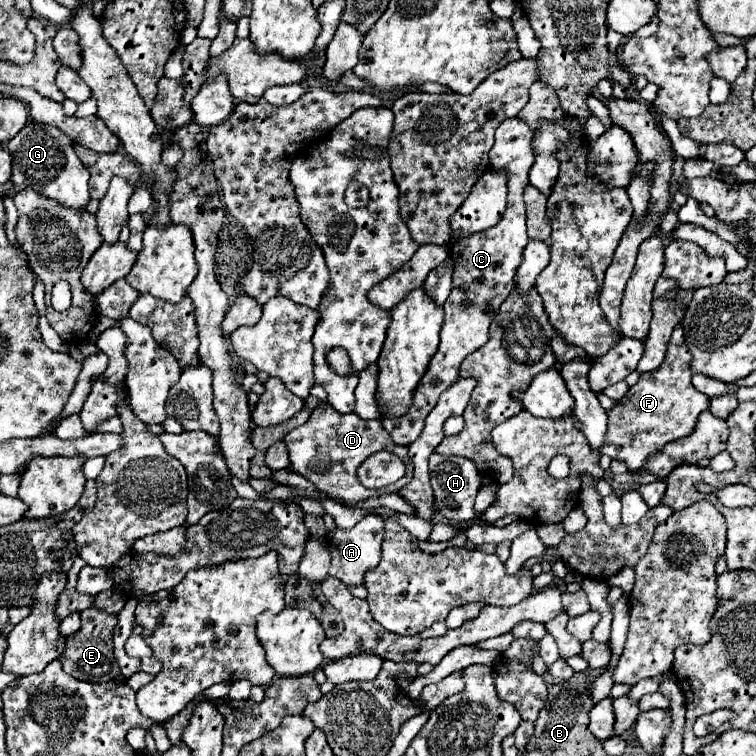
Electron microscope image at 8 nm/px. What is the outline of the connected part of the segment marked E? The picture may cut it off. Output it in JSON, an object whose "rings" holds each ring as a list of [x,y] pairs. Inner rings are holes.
{"rings":[[[87,608],[81,612],[81,630],[67,638],[67,648],[59,662],[67,674],[79,680],[93,680],[93,682],[111,682],[121,676],[119,664],[113,656],[113,628],[117,624],[115,614],[107,614],[97,608]]]}

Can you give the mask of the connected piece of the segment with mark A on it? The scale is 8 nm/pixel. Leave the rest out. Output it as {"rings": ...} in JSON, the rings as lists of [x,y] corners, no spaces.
{"rings":[[[367,514],[357,526],[353,526],[347,532],[337,528],[337,532],[329,534],[329,538],[327,538],[329,552],[331,552],[329,576],[339,578],[347,586],[361,586],[365,572],[379,566],[383,538],[385,538],[385,522],[381,516],[375,516],[375,514]]]}

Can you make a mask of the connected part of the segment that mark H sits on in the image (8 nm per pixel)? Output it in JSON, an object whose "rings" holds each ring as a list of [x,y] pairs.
{"rings":[[[431,454],[429,456],[429,472],[431,472],[431,484],[435,492],[435,506],[437,510],[447,518],[447,520],[473,520],[475,518],[475,496],[481,486],[481,476],[471,464],[471,460],[461,458],[461,456],[443,456],[443,454]]]}

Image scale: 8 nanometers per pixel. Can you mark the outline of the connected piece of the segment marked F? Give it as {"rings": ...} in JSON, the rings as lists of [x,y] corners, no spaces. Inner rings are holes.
{"rings":[[[677,324],[671,334],[663,364],[653,372],[641,374],[639,382],[631,386],[629,392],[619,402],[615,402],[615,406],[607,412],[609,430],[599,450],[601,454],[621,460],[627,464],[631,472],[637,472],[651,452],[657,452],[667,442],[679,440],[693,432],[697,416],[709,408],[709,398],[703,396],[699,390],[695,390],[695,386],[691,384],[693,372],[689,368],[689,362],[691,352],[683,342],[681,324]]]}

